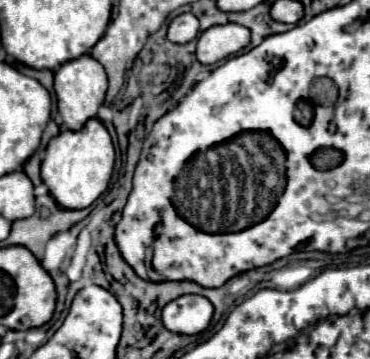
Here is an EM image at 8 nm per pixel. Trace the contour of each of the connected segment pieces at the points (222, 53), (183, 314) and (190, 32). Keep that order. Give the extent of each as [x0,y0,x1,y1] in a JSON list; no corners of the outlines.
[[197,23,251,65],[161,294,213,335],[167,13,199,43]]

